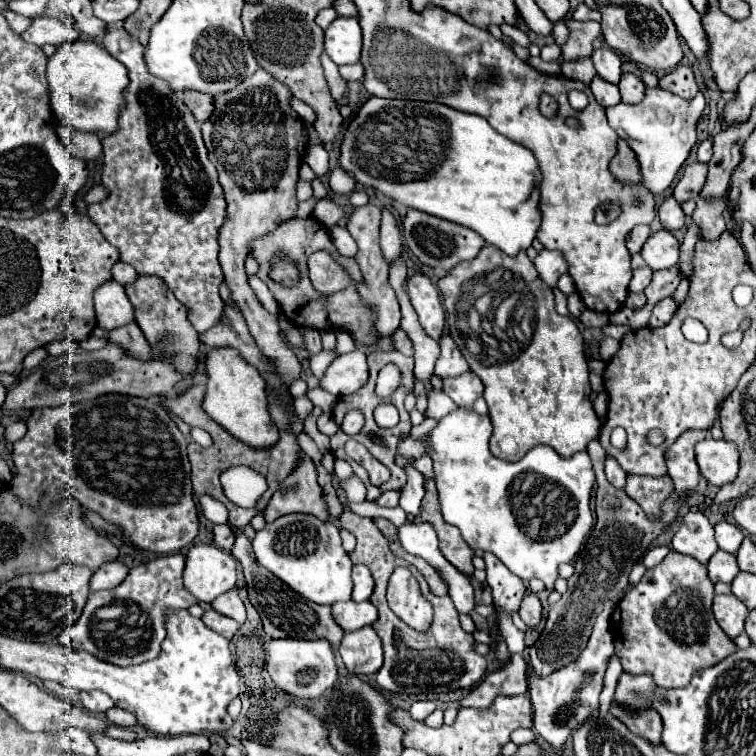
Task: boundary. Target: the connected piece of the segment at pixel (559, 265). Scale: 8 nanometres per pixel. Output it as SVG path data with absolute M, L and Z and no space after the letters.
M544 248L538 258L534 260L534 264L538 264L538 274L540 278L548 284L548 286L554 286L558 276L566 274L568 272L568 264L564 260L564 254L558 252L558 250L548 250Z

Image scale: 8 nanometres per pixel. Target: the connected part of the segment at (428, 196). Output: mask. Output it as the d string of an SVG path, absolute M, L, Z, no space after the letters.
M368 98L354 116L344 120L338 164L360 186L378 190L408 208L472 228L508 256L530 248L540 226L540 170L534 154L496 132L482 116L458 112L444 104Z

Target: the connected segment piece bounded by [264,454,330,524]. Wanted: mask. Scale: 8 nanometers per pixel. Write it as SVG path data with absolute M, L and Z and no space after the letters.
M302 454L298 468L281 483L278 492L268 502L268 506L264 510L264 520L266 520L266 524L270 524L276 518L280 518L284 514L292 514L292 512L312 514L326 522L330 520L324 492L318 486L316 466L304 454Z

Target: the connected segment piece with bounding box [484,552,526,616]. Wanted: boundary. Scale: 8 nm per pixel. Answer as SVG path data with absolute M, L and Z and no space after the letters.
M490 552L484 554L484 562L486 562L486 574L488 574L488 584L492 588L492 600L494 600L494 608L502 608L504 612L508 612L508 616L512 616L512 612L518 610L526 586L524 582L512 574L496 556L492 556Z

